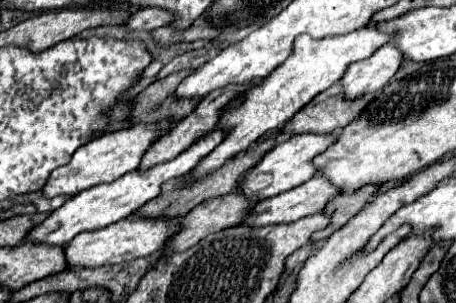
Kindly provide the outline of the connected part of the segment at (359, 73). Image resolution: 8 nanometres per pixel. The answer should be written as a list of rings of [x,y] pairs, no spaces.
[[[385,44],[373,52],[373,56],[349,64],[339,86],[343,88],[345,98],[353,100],[359,96],[371,96],[381,90],[401,64],[401,52],[391,44]]]

